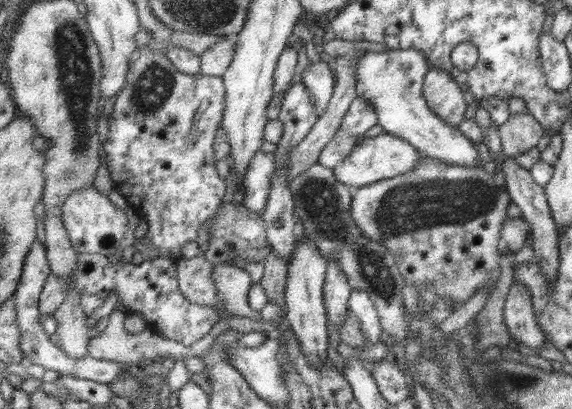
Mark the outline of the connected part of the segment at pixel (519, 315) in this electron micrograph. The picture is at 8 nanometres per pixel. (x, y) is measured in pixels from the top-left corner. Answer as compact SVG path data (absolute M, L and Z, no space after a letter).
M512 280L505 296L502 316L513 343L523 344L534 351L547 343L533 318L529 291L521 283Z

